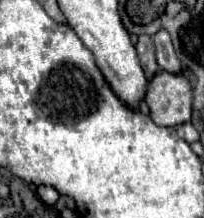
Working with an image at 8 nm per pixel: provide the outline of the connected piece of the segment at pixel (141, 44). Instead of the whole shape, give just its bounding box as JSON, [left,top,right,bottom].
[137,36,157,80]

